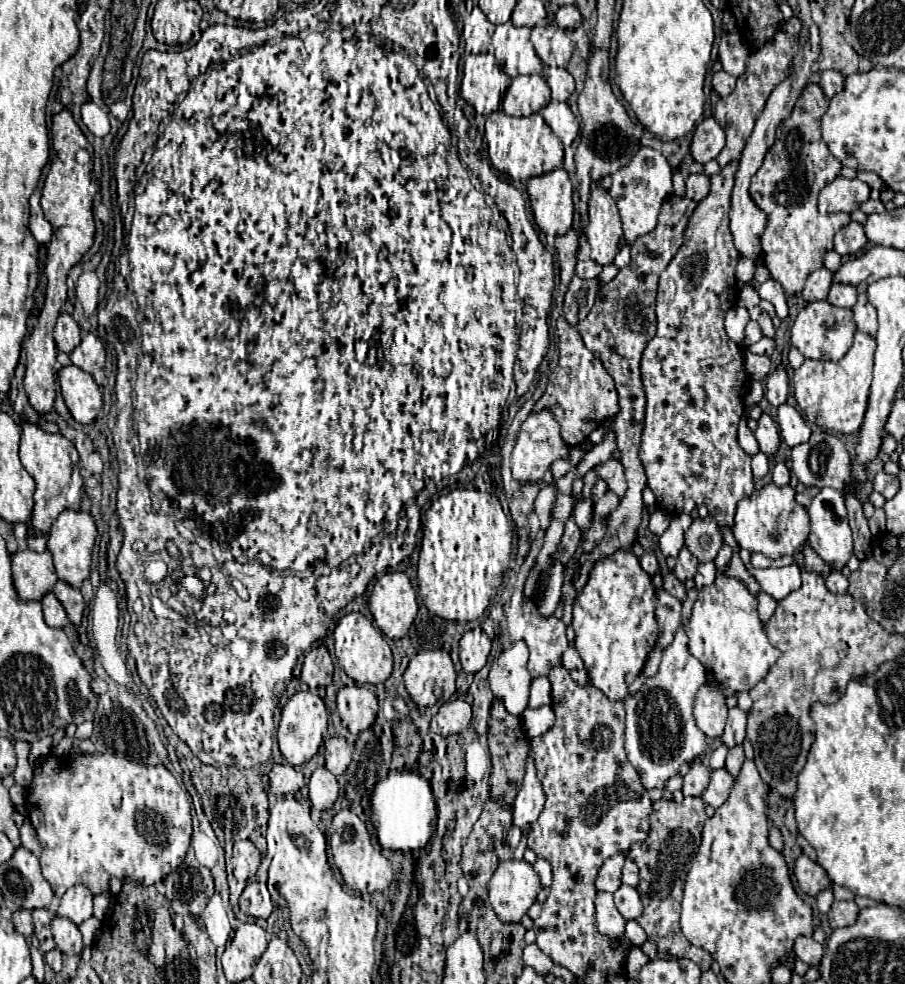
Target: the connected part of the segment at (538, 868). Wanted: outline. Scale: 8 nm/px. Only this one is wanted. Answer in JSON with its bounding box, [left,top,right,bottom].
[533,858,551,888]

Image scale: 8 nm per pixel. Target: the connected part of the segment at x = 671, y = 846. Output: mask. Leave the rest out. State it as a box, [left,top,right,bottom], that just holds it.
[627,796,707,958]

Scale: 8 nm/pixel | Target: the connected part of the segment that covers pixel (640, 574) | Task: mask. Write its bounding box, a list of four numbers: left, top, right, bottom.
[571,550,657,700]

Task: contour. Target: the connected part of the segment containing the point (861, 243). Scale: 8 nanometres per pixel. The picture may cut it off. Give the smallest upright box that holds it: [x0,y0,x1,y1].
[835,222,867,256]

